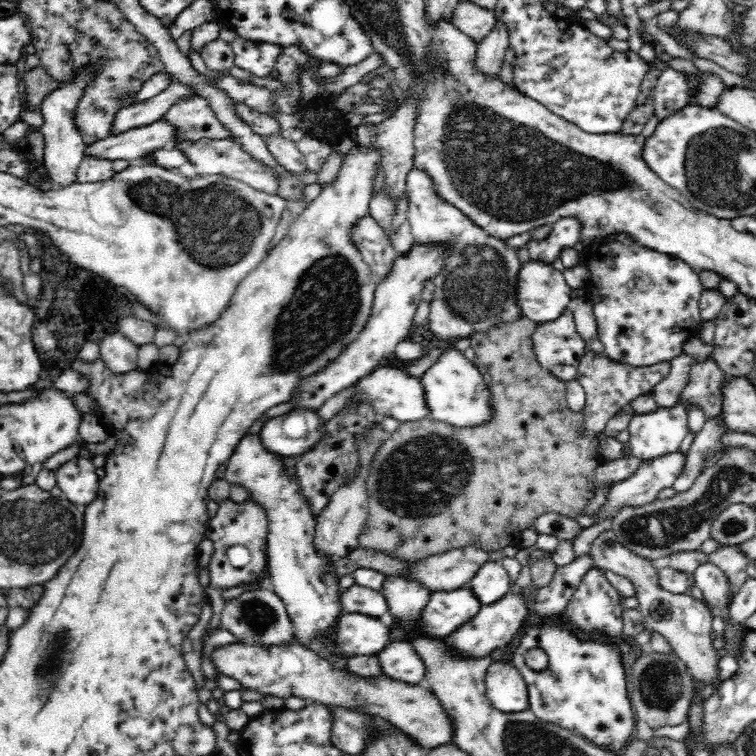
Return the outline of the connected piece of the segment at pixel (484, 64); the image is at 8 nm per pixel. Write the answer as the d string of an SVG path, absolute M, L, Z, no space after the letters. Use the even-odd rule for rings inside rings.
M496 18L493 29L478 43L476 65L482 73L496 73L504 59L505 51L509 47L509 31L502 19Z

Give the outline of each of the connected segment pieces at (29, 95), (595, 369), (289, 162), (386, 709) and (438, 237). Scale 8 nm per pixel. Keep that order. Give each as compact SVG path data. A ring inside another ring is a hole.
M41 64L34 69L30 69L25 74L26 91L23 94L22 110L25 110L26 106L40 108L42 100L60 85L60 81L51 77Z
M588 348L579 358L575 378L585 391L585 428L594 434L603 433L606 423L612 417L639 396L651 394L657 384L668 377L669 372L670 360L656 362L656 364L648 366L632 366L618 362L606 353L596 353Z
M276 136L276 138L264 138L272 156L276 162L280 163L286 170L294 173L296 176L304 176L308 172L304 155L298 148L296 141L289 137Z
M235 642L215 650L213 657L220 674L234 676L246 689L257 690L264 696L271 694L283 699L300 696L308 702L326 706L362 709L390 721L428 750L450 744L454 738L452 717L425 683L412 685L386 676L364 678L350 671L334 671L330 669L328 661L318 658L311 650L302 648L296 642L266 648Z
M412 165L406 176L407 209L405 213L415 240L424 243L438 241L450 243L450 258L433 280L436 285L436 292L434 292L436 296L429 303L430 313L426 320L426 327L440 340L451 343L452 340L469 338L472 333L486 330L493 324L514 320L521 313L515 301L515 282L522 261L518 257L518 253L515 255L516 250L508 249L504 245L504 239L490 236L484 229L474 224L463 211L440 197L428 173Z

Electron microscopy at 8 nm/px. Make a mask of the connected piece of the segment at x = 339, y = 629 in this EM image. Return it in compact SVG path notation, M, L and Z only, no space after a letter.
M346 612L336 624L334 644L344 655L377 655L392 641L390 630L378 617Z

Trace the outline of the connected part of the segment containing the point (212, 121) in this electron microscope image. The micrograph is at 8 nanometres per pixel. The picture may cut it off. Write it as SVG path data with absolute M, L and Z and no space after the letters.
M196 97L178 99L170 105L163 117L178 127L180 131L178 141L229 138L229 132L216 118L206 99Z

